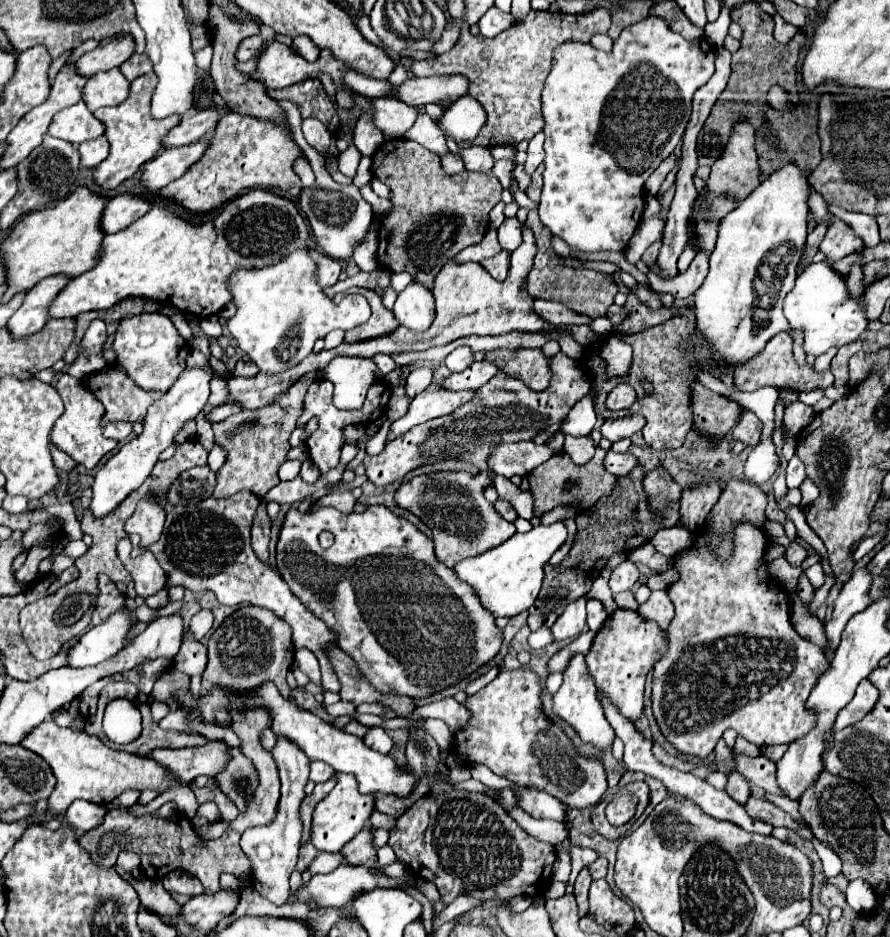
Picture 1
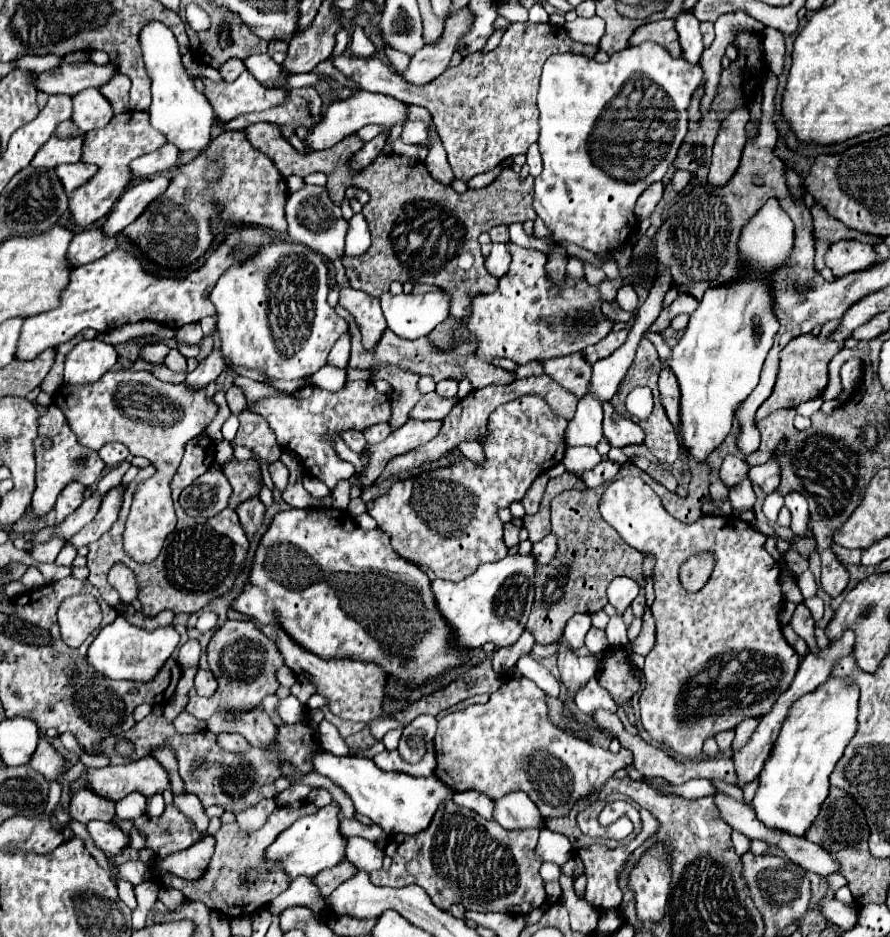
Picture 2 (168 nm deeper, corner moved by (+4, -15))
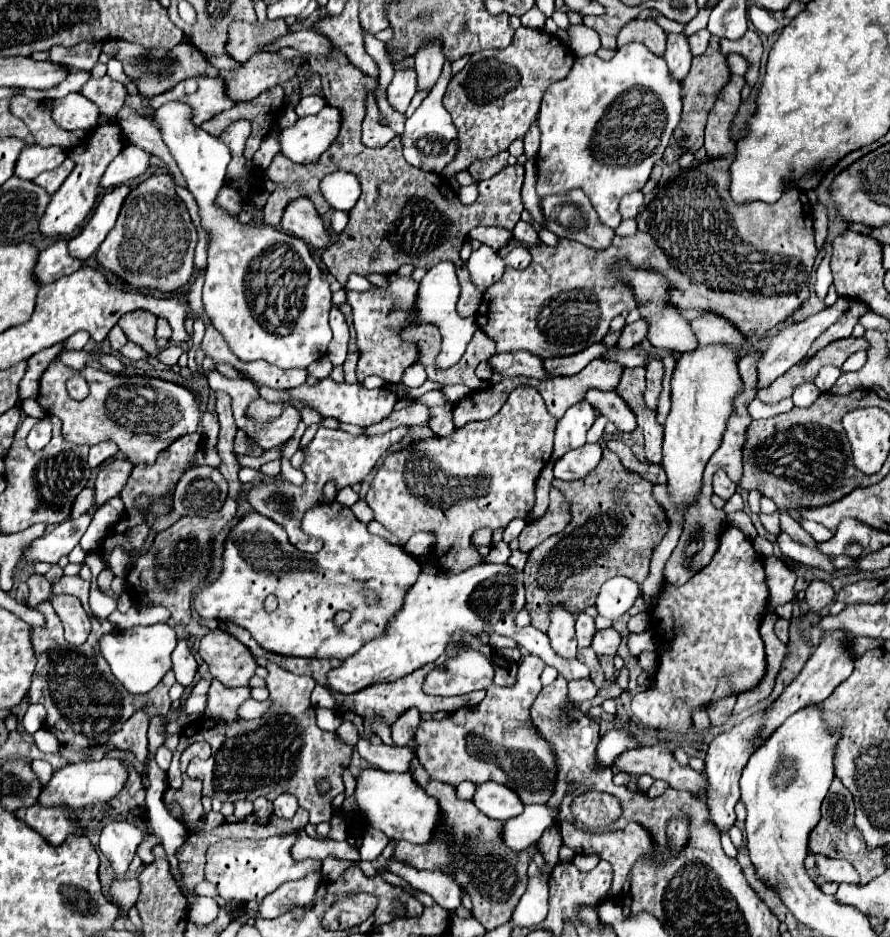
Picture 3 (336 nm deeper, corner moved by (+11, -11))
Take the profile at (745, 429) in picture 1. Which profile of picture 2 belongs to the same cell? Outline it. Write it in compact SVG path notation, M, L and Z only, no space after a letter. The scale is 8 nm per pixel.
M730 453L730 455L724 457L724 463L722 463L722 467L720 467L720 479L722 479L728 487L732 487L732 485L736 485L736 483L740 483L742 479L748 477L748 469L750 469L750 467L746 465L744 459L740 459L738 455Z

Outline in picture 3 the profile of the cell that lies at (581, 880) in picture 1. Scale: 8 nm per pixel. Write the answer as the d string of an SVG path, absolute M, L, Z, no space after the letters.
M581 853L581 855L577 855L577 857L573 859L573 863L575 863L581 871L591 871L591 869L597 867L597 863L599 863L599 855L595 855L595 853L585 855L585 853Z

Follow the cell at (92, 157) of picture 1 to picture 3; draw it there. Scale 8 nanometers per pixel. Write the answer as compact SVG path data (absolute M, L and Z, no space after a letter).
M67 157L55 171L47 171L47 173L43 173L43 175L37 175L37 177L33 179L33 183L37 183L37 185L43 187L49 195L53 195L53 193L61 187L61 183L67 179L67 175L73 171L73 167L75 167L75 163Z

